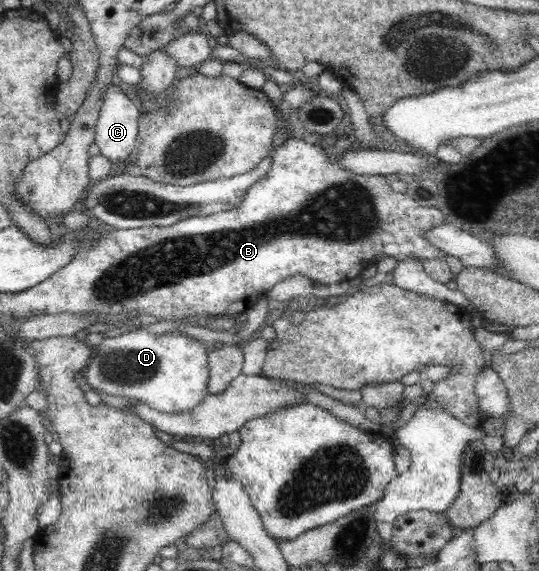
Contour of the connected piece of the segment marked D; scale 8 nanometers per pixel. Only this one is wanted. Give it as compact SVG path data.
M128 332L120 336L106 337L106 340L94 348L94 354L88 360L84 377L88 380L91 389L98 389L108 395L121 397L132 402L143 403L158 412L166 414L176 414L194 409L198 403L207 396L208 380L208 360L206 360L206 350L180 334L162 334L154 336L148 332Z

